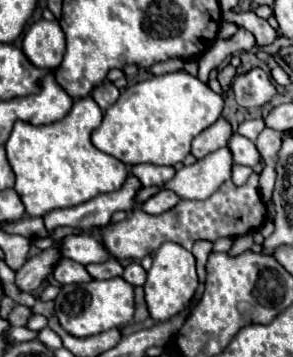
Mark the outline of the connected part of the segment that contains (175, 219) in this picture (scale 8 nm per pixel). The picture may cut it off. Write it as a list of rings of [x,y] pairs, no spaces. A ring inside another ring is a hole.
[[[251,174],[243,186],[235,186],[231,180],[223,182],[207,200],[181,200],[169,212],[151,216],[139,208],[127,214],[123,222],[105,226],[99,230],[99,236],[115,258],[141,260],[149,254],[155,254],[163,242],[177,242],[183,248],[193,248],[197,240],[215,242],[219,238],[241,238],[253,230],[259,230],[265,224],[267,208],[259,192],[259,174]]]

